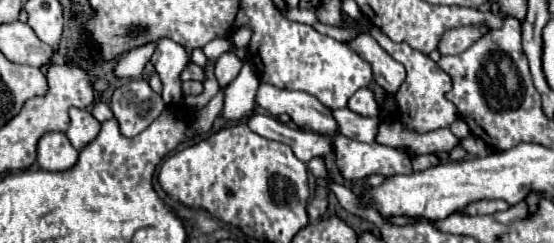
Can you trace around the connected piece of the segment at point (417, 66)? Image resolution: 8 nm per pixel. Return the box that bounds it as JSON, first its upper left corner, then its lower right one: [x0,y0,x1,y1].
[370,27,458,133]

